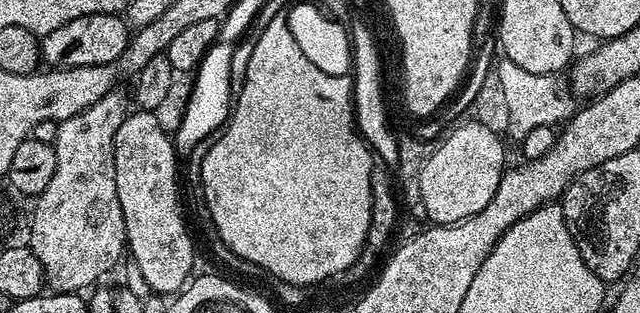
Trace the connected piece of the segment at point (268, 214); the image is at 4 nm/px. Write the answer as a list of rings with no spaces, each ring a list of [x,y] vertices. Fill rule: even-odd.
[[[285,19],[275,21],[274,27],[267,31],[265,43],[258,42],[254,56],[248,56],[247,61],[248,71],[245,75],[245,87],[241,92],[241,99],[238,100],[235,108],[231,109],[230,118],[227,121],[225,128],[222,130],[221,135],[216,136],[214,140],[206,146],[206,148],[208,147],[207,154],[204,155],[203,166],[199,169],[199,181],[203,184],[203,197],[207,200],[207,209],[211,212],[212,223],[215,224],[214,232],[228,245],[228,247],[231,248],[233,252],[239,255],[241,259],[248,260],[249,263],[255,263],[257,267],[263,268],[268,275],[277,280],[286,281],[289,284],[312,287],[311,285],[317,284],[318,281],[327,281],[330,277],[331,280],[338,278],[341,271],[345,271],[353,264],[353,262],[355,262],[356,259],[359,258],[359,253],[362,251],[365,242],[367,242],[367,232],[369,231],[369,223],[371,222],[371,162],[373,160],[373,153],[356,130],[355,114],[352,110],[352,78],[347,75],[340,75],[335,71],[329,71],[329,73],[326,73],[326,71],[322,69],[322,64],[320,64],[319,61],[314,62],[308,60],[308,56],[297,47],[295,42],[291,41],[291,28],[285,27]]]

